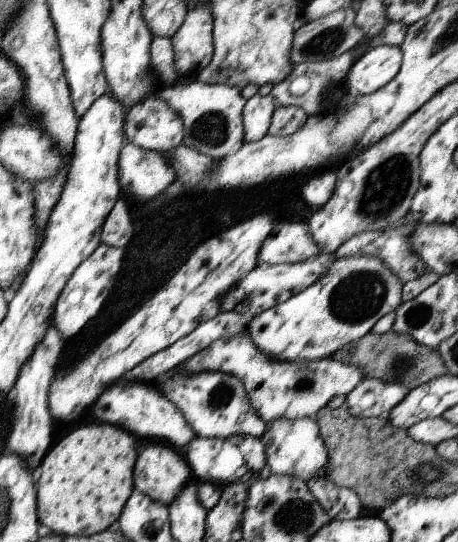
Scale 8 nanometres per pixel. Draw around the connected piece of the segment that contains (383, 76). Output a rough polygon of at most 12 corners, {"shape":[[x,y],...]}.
{"shape":[[399,46],[370,49],[353,62],[344,84],[376,92],[398,74]]}

